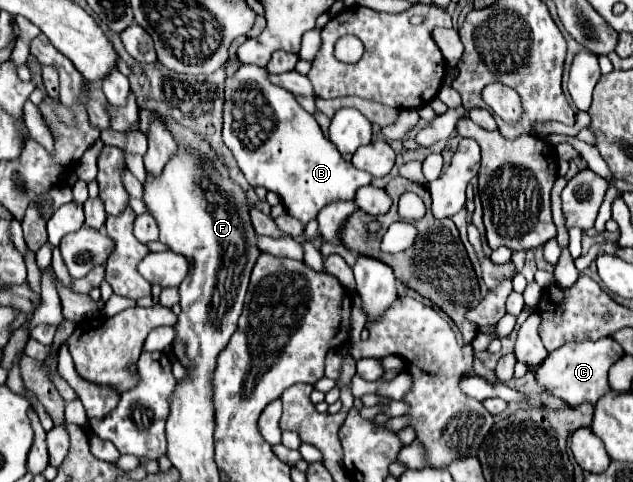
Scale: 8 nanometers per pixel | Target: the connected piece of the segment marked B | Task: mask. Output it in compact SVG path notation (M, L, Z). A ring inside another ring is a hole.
M243 64L225 80L223 142L233 152L247 182L277 192L287 212L307 224L333 200L353 200L357 188L371 184L369 172L345 162L329 142L317 120L307 114L295 96L269 80L269 72L255 64Z

